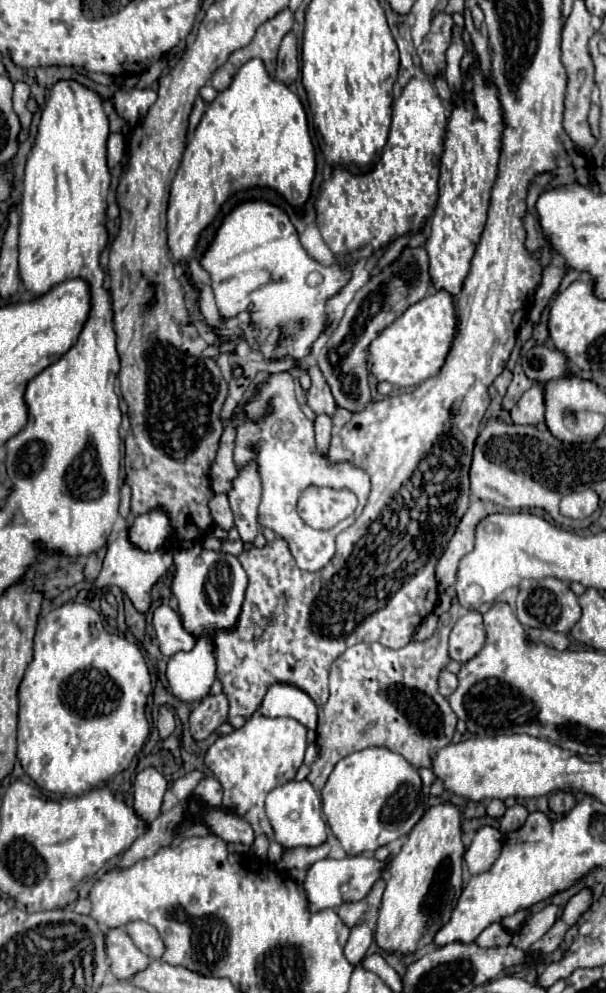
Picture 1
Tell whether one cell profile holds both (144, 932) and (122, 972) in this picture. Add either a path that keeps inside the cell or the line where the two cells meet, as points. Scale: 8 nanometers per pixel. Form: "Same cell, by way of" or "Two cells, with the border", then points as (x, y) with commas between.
Two cells, with the border (123, 927), (124, 931), (132, 938), (134, 945), (144, 955), (150, 957), (151, 960)

